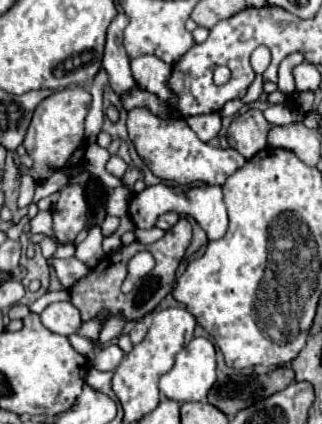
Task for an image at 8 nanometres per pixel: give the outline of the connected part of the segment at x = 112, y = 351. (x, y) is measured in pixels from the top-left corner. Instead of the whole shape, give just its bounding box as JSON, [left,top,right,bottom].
[93,345,123,371]

